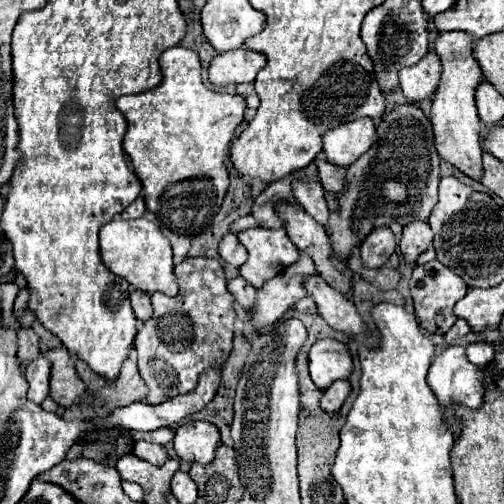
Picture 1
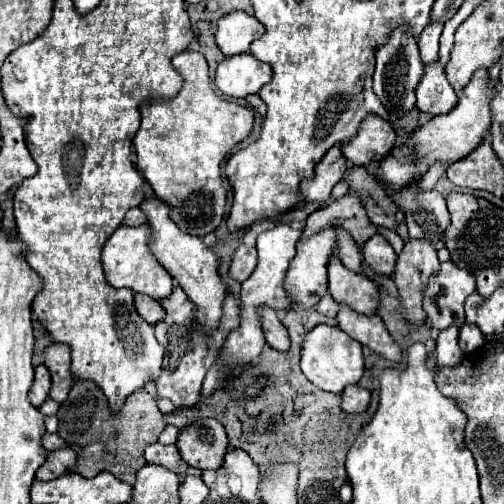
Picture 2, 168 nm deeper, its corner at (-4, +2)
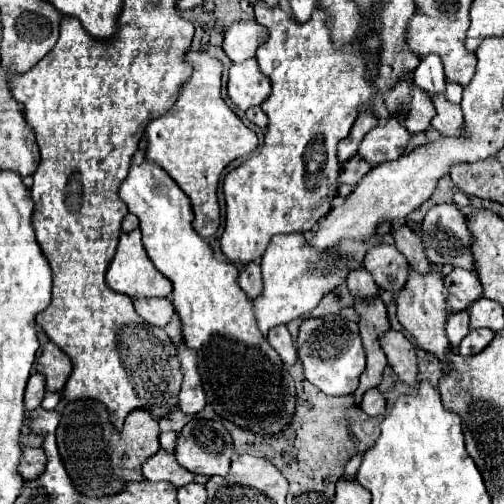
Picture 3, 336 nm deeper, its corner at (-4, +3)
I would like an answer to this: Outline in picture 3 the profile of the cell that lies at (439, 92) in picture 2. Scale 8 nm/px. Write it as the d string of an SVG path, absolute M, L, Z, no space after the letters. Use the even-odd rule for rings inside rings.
M433 97L433 105L437 109L437 115L433 119L433 127L441 133L441 135L453 135L453 133L461 133L461 125L465 125L463 121L463 113L459 105L453 105L447 101L447 97Z

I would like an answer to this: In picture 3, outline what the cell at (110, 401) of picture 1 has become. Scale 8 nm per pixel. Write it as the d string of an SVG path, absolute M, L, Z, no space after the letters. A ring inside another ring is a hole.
M75 401L75 403L67 403L63 407L61 423L57 429L57 447L59 447L65 469L71 477L75 489L81 495L87 495L87 497L115 495L115 493L121 493L123 485L129 481L145 481L145 477L141 473L141 465L159 449L159 425L151 417L151 413L145 413L139 409L139 411L129 413L129 417L125 419L123 431L117 431L109 421L105 405L101 405L99 401Z

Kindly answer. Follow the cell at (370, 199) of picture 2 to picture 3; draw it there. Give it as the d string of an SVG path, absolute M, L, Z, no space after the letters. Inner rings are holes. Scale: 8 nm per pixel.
M407 225L403 227L393 227L393 237L395 237L395 247L407 255L407 261L413 269L417 269L417 273L425 275L431 273L433 267L425 255L425 243L421 241L419 233L411 231Z

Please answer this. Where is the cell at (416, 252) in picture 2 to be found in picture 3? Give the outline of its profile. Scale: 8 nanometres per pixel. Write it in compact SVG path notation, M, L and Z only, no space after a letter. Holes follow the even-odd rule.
M435 269L429 275L419 275L417 271L409 271L409 281L403 287L403 291L397 297L397 319L403 325L405 331L409 331L421 349L427 349L429 353L437 355L437 359L449 369L449 339L445 333L445 321L449 317L449 309L447 309L447 291L443 285L443 275Z

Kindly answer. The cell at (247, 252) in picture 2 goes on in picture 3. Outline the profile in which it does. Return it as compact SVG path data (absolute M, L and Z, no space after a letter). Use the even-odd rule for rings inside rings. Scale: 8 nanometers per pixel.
M249 263L247 267L243 267L239 275L239 285L251 299L261 295L261 267L257 263Z

